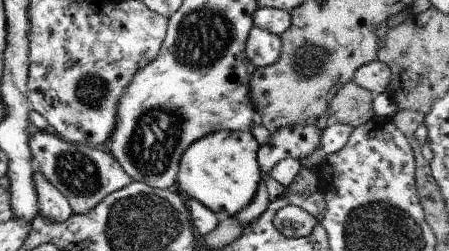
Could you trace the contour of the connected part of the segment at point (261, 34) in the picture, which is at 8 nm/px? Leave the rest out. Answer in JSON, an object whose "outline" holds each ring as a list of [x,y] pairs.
{"outline":[[[253,26],[246,41],[246,54],[256,68],[274,64],[281,53],[280,36]]]}

